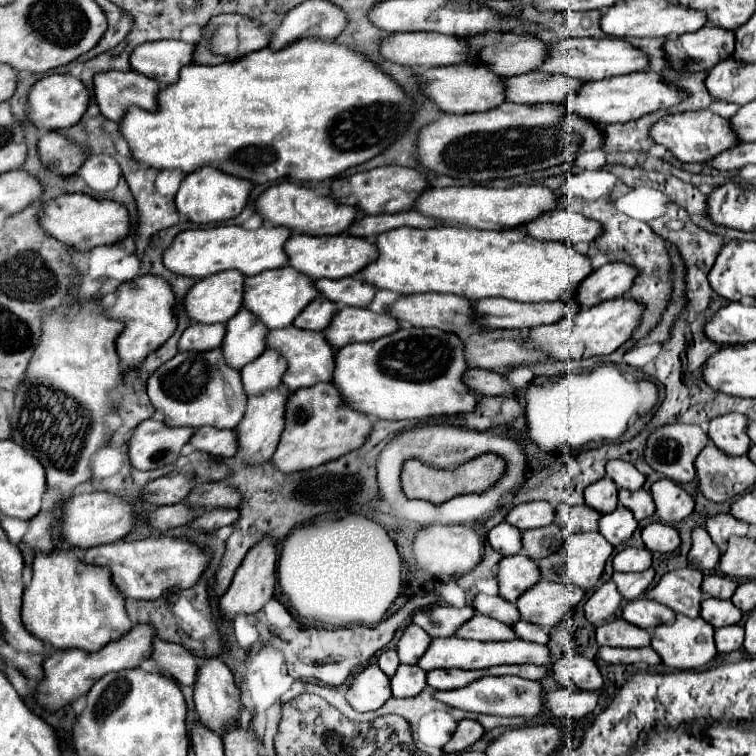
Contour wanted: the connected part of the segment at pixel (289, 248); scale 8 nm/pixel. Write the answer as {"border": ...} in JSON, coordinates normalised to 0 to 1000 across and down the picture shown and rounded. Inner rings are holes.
{"border":[[[389,310],[376,323],[376,333],[381,339],[381,349],[413,370],[423,370],[423,368],[450,370],[458,365],[468,365],[484,349],[489,349],[500,336],[495,323],[489,323],[487,317],[479,317],[479,315],[463,315],[460,310],[426,312],[426,315],[407,312],[407,310]]]}

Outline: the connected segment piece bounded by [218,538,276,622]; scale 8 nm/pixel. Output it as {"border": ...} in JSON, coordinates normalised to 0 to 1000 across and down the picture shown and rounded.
{"border":[[[352,712],[352,717],[344,717],[341,722],[336,722],[336,728],[331,728],[331,733],[325,733],[320,749],[312,754],[312,762],[302,778],[302,783],[291,791],[291,812],[296,815],[296,820],[307,823],[315,812],[339,812],[349,804],[349,799],[360,791],[362,786],[362,772],[365,772],[365,725],[362,717],[357,717],[357,712]]]}

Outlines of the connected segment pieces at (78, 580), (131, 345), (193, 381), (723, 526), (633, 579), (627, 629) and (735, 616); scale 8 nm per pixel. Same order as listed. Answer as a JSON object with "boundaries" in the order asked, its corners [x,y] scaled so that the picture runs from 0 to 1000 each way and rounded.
{"boundaries":[[[[82,728],[82,733],[71,733],[71,738],[50,738],[42,749],[42,770],[40,778],[32,783],[32,802],[29,802],[29,823],[32,831],[48,841],[50,847],[61,849],[74,860],[95,860],[106,857],[114,862],[130,862],[143,849],[167,841],[175,833],[175,820],[167,812],[164,794],[159,791],[156,780],[151,780],[146,765],[140,765],[140,754],[124,754],[124,749],[103,749],[103,728]]],[[[193,362],[183,365],[175,373],[161,373],[153,384],[153,399],[151,405],[140,407],[138,415],[148,423],[156,423],[164,429],[161,442],[153,447],[153,463],[159,471],[159,481],[164,489],[177,489],[183,487],[196,468],[209,463],[225,442],[230,442],[233,431],[233,418],[230,418],[230,392],[225,389],[225,381],[214,368]]],[[[294,463],[278,466],[238,466],[225,479],[214,481],[196,500],[196,524],[201,537],[217,550],[220,563],[280,563],[310,569],[325,542],[325,526],[320,526],[320,503],[315,489],[304,489],[294,479]]],[[[944,680],[934,688],[934,701],[944,720],[952,725],[952,730],[960,728],[960,717],[966,709],[987,709],[989,693],[974,688],[966,680]]],[[[857,751],[852,757],[841,757],[841,759],[823,759],[823,757],[812,757],[810,759],[810,767],[820,783],[820,788],[825,794],[841,794],[847,791],[857,775],[862,772],[865,767],[865,754]]],[[[823,817],[802,823],[788,831],[791,854],[817,854],[817,857],[852,857],[860,854],[860,836],[831,825]]],[[[934,791],[926,804],[926,815],[939,823],[944,831],[976,825],[981,817],[981,807],[976,807],[966,794],[950,794],[950,791]]]]}

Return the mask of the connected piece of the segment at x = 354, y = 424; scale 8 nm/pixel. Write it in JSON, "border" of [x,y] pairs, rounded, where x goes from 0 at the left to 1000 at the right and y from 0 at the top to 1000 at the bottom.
{"border":[[[437,505],[386,519],[378,532],[376,556],[378,563],[360,603],[360,614],[376,627],[410,622],[450,606],[476,593],[492,569],[492,556],[481,548],[468,548],[468,542],[458,542],[452,526],[447,526],[447,516]]]}

